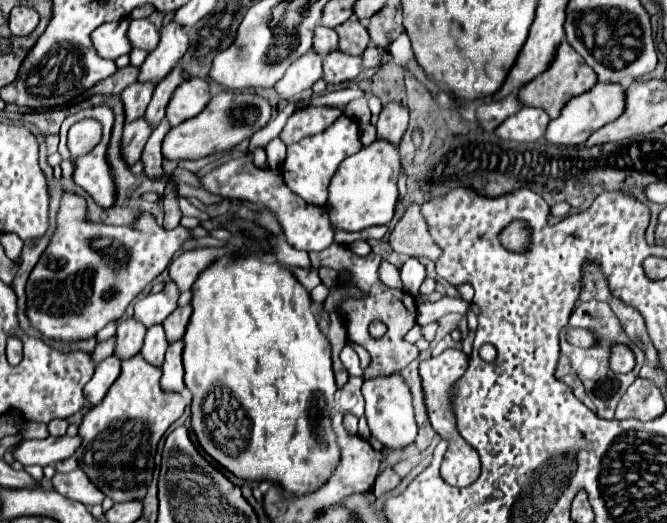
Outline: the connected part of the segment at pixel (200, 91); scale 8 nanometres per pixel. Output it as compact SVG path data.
M201 78L185 80L173 94L167 106L167 118L171 126L179 126L181 122L195 118L211 100L209 84Z

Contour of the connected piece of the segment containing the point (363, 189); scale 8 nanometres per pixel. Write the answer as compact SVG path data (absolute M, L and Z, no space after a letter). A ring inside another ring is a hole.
M375 140L363 146L355 156L349 156L339 164L329 184L329 218L333 228L357 232L375 224L389 224L397 204L397 180L403 172L399 146L389 140Z

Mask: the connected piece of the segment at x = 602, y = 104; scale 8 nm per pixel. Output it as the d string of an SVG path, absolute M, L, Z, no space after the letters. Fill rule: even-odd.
M597 82L591 90L571 98L563 108L561 116L551 120L545 132L545 140L557 146L579 146L583 144L595 130L619 118L625 112L625 86L613 82Z

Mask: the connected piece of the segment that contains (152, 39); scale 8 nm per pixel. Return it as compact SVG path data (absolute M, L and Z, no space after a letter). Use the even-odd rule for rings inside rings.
M133 20L127 38L131 40L133 48L143 48L151 52L159 42L159 30L149 20Z

